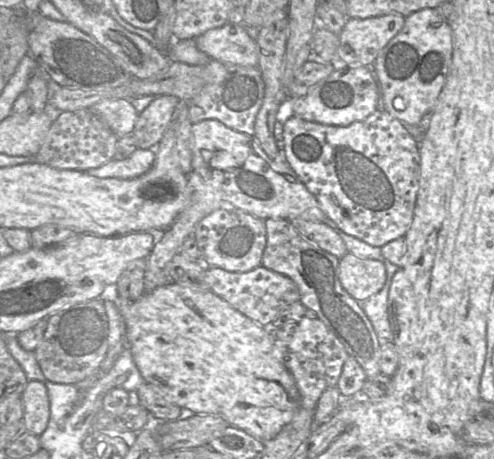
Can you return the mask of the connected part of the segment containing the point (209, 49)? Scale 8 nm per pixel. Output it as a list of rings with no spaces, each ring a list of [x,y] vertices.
[[[228,22],[207,30],[194,40],[197,48],[211,59],[242,66],[257,66],[257,43],[242,23]]]

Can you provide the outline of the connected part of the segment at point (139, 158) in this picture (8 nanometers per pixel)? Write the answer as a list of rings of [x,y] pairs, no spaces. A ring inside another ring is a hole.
[[[137,148],[123,160],[115,158],[105,164],[87,170],[87,173],[98,178],[133,179],[150,170],[155,161],[153,149]]]

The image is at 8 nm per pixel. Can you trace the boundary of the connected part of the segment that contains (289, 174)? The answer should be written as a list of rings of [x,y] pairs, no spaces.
[[[204,119],[192,123],[192,170],[188,174],[189,202],[174,223],[165,230],[149,256],[145,260],[145,271],[162,272],[179,252],[184,240],[193,235],[199,221],[214,210],[223,206],[233,206],[260,218],[287,219],[301,218],[325,223],[327,218],[318,201],[297,178],[287,162],[275,162],[261,148],[254,135],[233,130],[216,119]]]

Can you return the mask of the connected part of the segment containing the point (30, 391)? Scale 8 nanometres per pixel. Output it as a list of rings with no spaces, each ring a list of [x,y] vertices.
[[[30,380],[21,394],[24,404],[25,431],[40,436],[47,428],[50,418],[50,401],[44,383]]]

